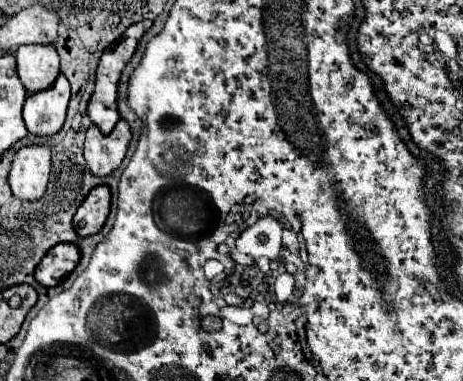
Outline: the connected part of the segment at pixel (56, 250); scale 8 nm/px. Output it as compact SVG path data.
M76 244L54 246L36 268L36 280L42 286L58 286L78 266L80 248Z

